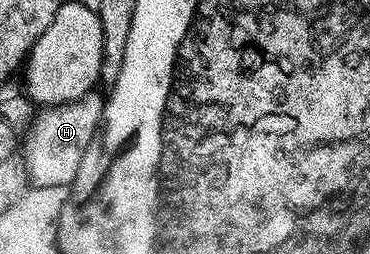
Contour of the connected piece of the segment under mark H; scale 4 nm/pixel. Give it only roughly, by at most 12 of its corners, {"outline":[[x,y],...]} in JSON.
{"outline":[[93,91],[30,129],[37,188],[75,186],[103,124]]}

